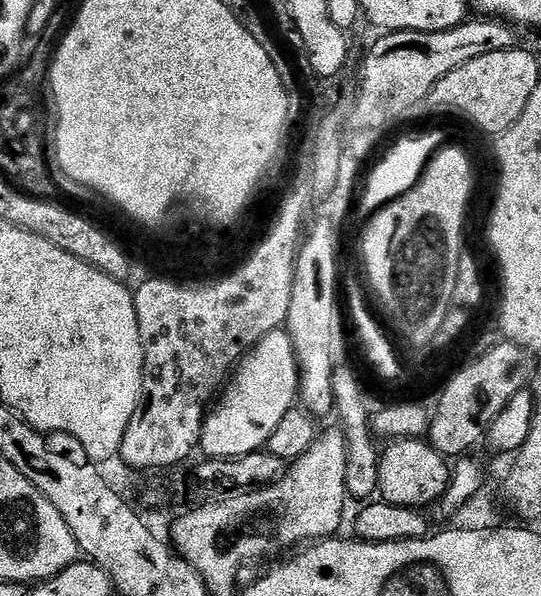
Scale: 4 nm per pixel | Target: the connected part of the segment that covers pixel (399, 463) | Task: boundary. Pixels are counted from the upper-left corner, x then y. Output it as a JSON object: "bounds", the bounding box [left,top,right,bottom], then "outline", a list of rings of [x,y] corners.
{"bounds":[379,438,450,508],"outline":[[[402,438],[389,441],[388,447],[383,447],[380,455],[380,488],[379,497],[390,504],[411,506],[413,508],[428,508],[428,505],[439,503],[448,490],[450,481],[450,462],[447,457],[432,447],[432,443],[420,438]]]}

